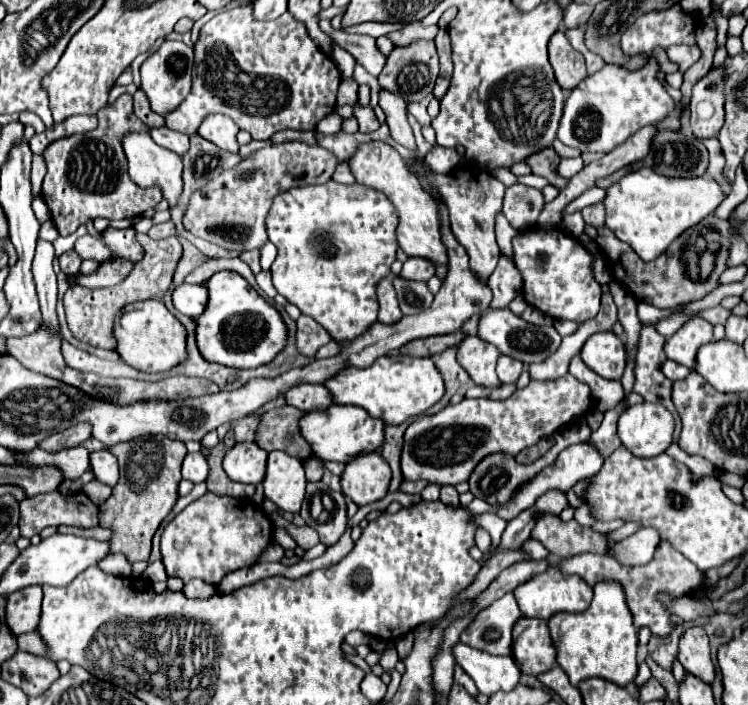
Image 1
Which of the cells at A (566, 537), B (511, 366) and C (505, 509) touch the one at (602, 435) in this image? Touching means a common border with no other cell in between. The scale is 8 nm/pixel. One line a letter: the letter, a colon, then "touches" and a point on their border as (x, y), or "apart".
A: apart
B: apart
C: touches (596, 449)

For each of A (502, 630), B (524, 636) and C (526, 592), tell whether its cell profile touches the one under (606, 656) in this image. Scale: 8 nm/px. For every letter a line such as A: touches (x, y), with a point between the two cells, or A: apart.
A: apart
B: touches (552, 641)
C: touches (576, 613)

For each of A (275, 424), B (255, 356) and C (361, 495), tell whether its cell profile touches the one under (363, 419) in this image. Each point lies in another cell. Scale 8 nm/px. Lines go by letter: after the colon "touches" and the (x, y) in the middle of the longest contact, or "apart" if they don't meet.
A: touches (304, 437)
B: apart
C: touches (361, 455)

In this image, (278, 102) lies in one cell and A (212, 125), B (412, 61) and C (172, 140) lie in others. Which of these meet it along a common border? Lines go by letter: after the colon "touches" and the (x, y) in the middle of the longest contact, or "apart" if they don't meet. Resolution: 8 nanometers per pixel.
A: touches (221, 114)
B: apart
C: touches (176, 130)

